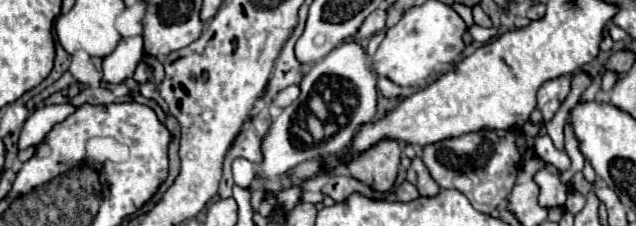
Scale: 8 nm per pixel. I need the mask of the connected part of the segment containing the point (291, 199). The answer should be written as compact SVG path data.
M292 186L292 188L286 188L284 192L278 194L278 202L284 204L284 210L292 210L300 200L300 188L298 186Z

